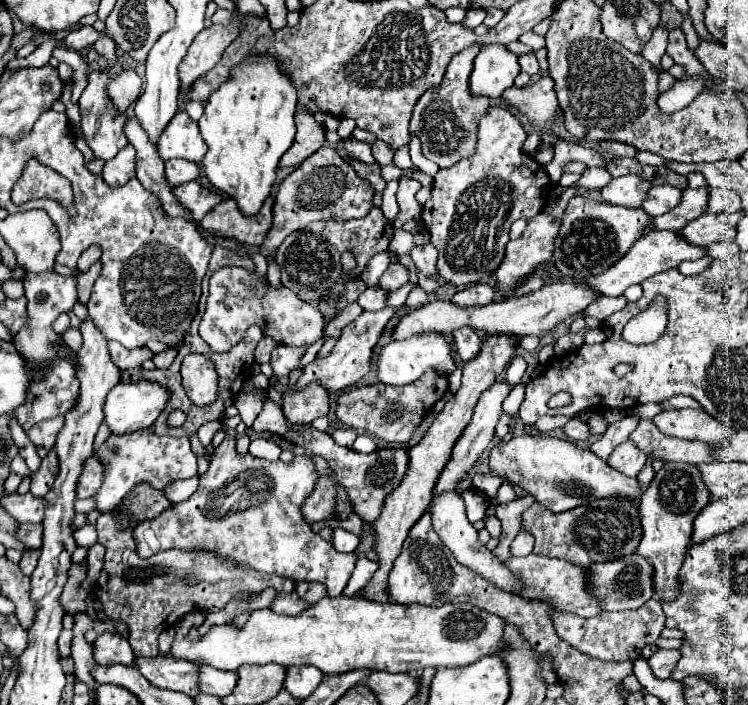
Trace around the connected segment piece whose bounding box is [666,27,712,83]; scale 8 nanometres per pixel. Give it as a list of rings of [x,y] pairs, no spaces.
[[[676,27],[670,31],[670,37],[668,37],[668,49],[666,53],[680,65],[686,67],[686,75],[692,77],[692,75],[702,75],[708,83],[710,83],[710,75],[704,71],[702,63],[696,59],[696,55],[688,49],[686,45],[686,37],[684,37],[684,31],[682,27]]]

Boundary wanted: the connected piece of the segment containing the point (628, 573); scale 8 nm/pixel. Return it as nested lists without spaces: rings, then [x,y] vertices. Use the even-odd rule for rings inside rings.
[[[632,553],[630,557],[622,557],[618,561],[608,561],[604,565],[590,565],[590,589],[602,597],[602,609],[604,611],[620,611],[620,609],[638,609],[642,607],[652,595],[652,581],[650,581],[650,565],[644,557],[638,557],[638,553]]]

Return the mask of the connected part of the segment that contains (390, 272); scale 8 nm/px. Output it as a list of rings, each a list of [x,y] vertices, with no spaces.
[[[402,263],[390,265],[384,271],[384,275],[380,277],[380,285],[386,285],[386,289],[390,289],[390,291],[402,287],[404,283],[408,283],[408,269]]]

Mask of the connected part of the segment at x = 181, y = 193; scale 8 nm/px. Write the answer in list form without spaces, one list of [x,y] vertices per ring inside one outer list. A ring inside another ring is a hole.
[[[190,181],[186,185],[174,187],[174,195],[186,209],[192,211],[192,217],[196,221],[202,221],[202,217],[224,199],[220,193],[202,187],[198,181]]]

